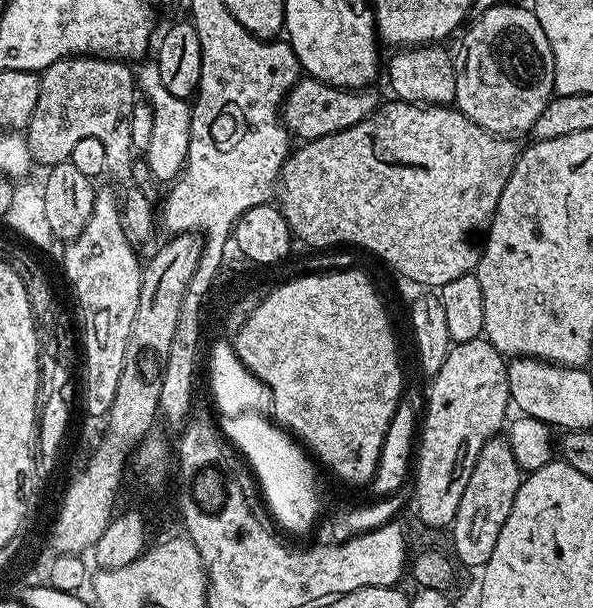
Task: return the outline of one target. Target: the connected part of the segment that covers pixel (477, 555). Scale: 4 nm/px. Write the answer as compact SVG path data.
M501 435L491 438L483 451L479 451L479 459L475 459L475 471L471 471L467 491L463 491L463 499L459 499L459 511L455 511L451 526L452 552L460 564L462 561L467 568L480 570L489 562L495 543L499 543L499 531L503 531L503 523L507 523L507 515L511 515L522 480L521 468L515 463L508 440Z

